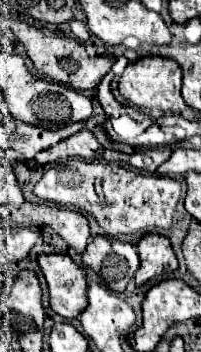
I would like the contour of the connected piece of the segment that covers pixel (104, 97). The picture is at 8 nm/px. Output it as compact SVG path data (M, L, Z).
M107 74L107 76L103 78L103 82L99 84L99 92L97 92L97 96L99 96L99 102L101 102L101 106L103 106L103 110L107 112L107 118L111 116L113 108L121 106L121 104L119 104L117 100L115 100L113 92L111 92L111 78L113 78L113 74Z

